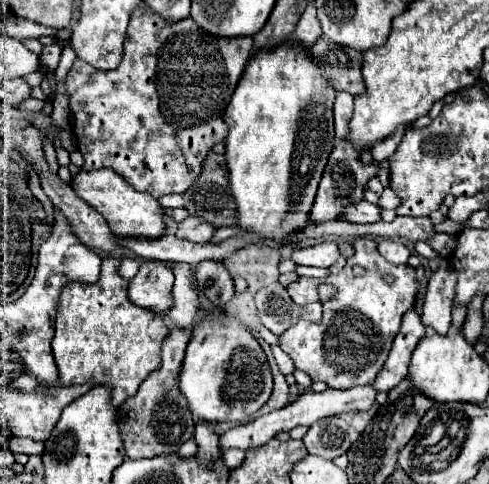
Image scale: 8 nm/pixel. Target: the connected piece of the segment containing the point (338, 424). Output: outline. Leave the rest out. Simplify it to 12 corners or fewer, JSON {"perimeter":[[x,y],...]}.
{"perimeter":[[341,416],[315,422],[303,442],[309,454],[335,460],[351,446]]}

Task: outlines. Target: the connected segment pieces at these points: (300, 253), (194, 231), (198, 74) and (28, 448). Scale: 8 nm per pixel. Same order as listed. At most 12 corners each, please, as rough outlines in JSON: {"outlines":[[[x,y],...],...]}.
{"outlines":[[[335,242],[295,248],[291,260],[301,266],[329,268],[339,258]],[[189,216],[179,222],[175,234],[205,244],[215,226]],[[141,2],[117,70],[67,74],[83,170],[183,194],[253,36]],[[11,438],[9,450],[41,456],[43,442],[31,438]]]}

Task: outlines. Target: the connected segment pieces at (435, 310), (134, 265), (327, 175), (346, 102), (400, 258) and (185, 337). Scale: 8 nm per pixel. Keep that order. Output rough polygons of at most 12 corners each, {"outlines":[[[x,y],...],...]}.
{"outlines":[[[449,262],[431,274],[421,320],[445,334],[457,274]],[[125,258],[121,262],[119,274],[131,280],[139,270],[135,258]],[[339,140],[311,208],[313,222],[337,220],[363,198],[373,164]],[[337,92],[335,136],[347,138],[353,96]],[[381,240],[379,254],[393,264],[407,264],[409,248],[397,240]],[[191,330],[119,406],[127,458],[177,452],[195,434],[179,390]]]}

